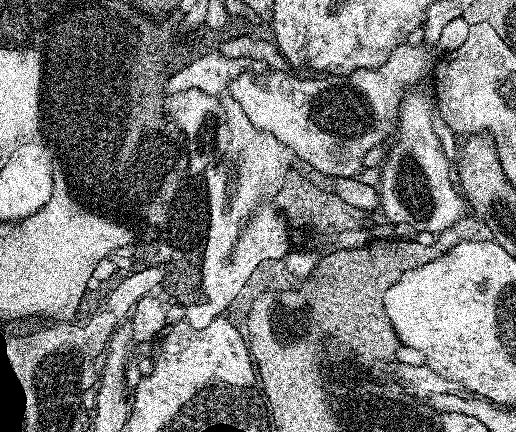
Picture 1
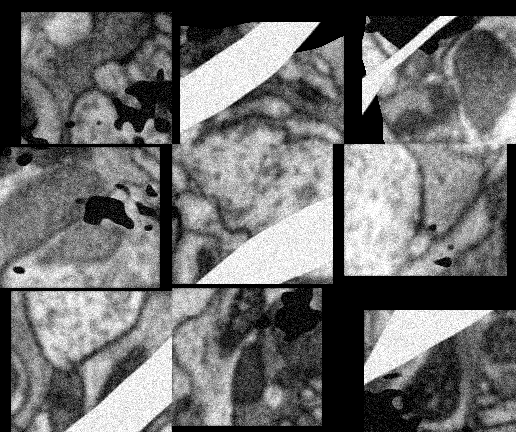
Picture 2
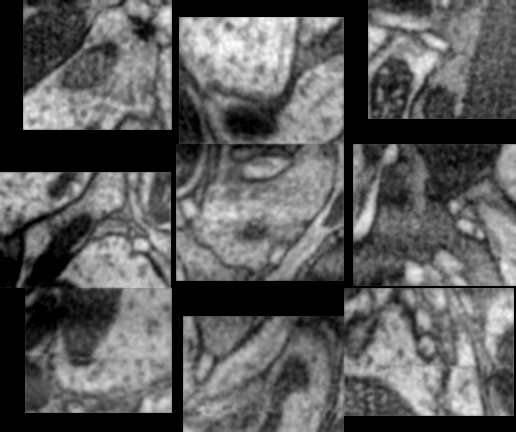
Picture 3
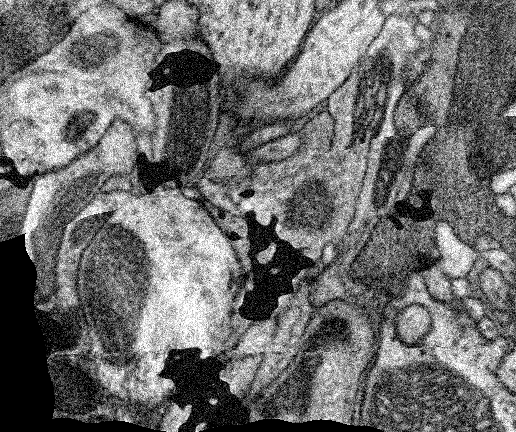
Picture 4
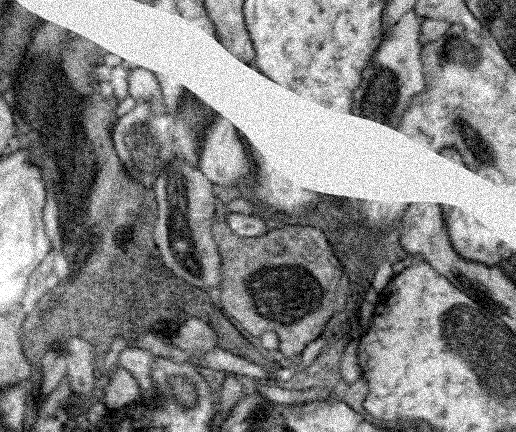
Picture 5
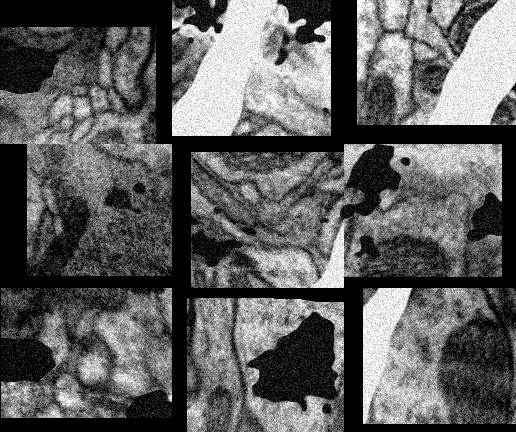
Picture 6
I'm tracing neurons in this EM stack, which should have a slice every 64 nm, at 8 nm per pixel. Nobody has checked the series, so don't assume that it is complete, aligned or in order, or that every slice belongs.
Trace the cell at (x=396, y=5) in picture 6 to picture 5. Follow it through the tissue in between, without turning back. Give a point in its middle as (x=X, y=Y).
(x=402, y=0)

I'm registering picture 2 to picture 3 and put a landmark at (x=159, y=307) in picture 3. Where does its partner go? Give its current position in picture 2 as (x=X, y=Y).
(x=372, y=237)

